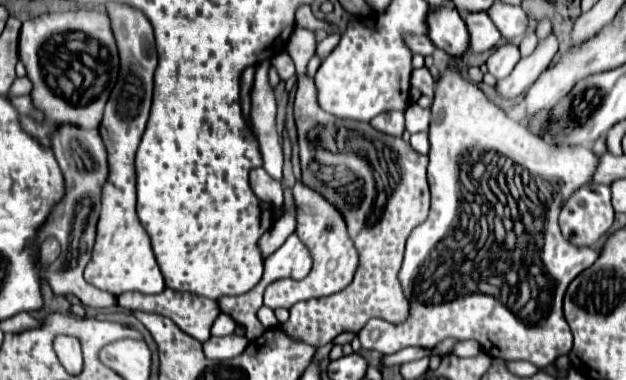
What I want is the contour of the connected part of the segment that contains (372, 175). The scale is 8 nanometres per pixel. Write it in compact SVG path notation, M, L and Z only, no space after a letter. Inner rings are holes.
M295 26L286 45L286 50L298 72L298 92L296 92L296 102L294 102L294 118L298 126L298 144L300 144L300 162L302 162L302 180L306 186L312 186L318 190L322 196L326 196L338 210L342 210L342 216L348 222L350 238L354 240L354 246L360 254L360 264L356 270L356 276L346 290L318 298L318 300L306 300L298 302L290 308L290 318L282 330L290 334L292 338L302 338L304 342L310 342L314 348L320 348L328 342L332 342L340 332L358 332L370 318L382 318L386 322L398 324L406 320L408 314L408 302L402 294L400 282L396 280L398 266L402 264L402 254L404 254L404 244L410 236L410 232L426 220L428 216L428 206L430 206L430 192L428 192L428 182L426 182L426 166L428 166L428 156L418 154L408 142L402 138L390 138L386 134L376 132L370 124L364 122L350 122L350 120L338 120L336 116L324 112L318 106L318 92L314 78L306 74L308 60L312 58L316 50L316 36L314 32Z

